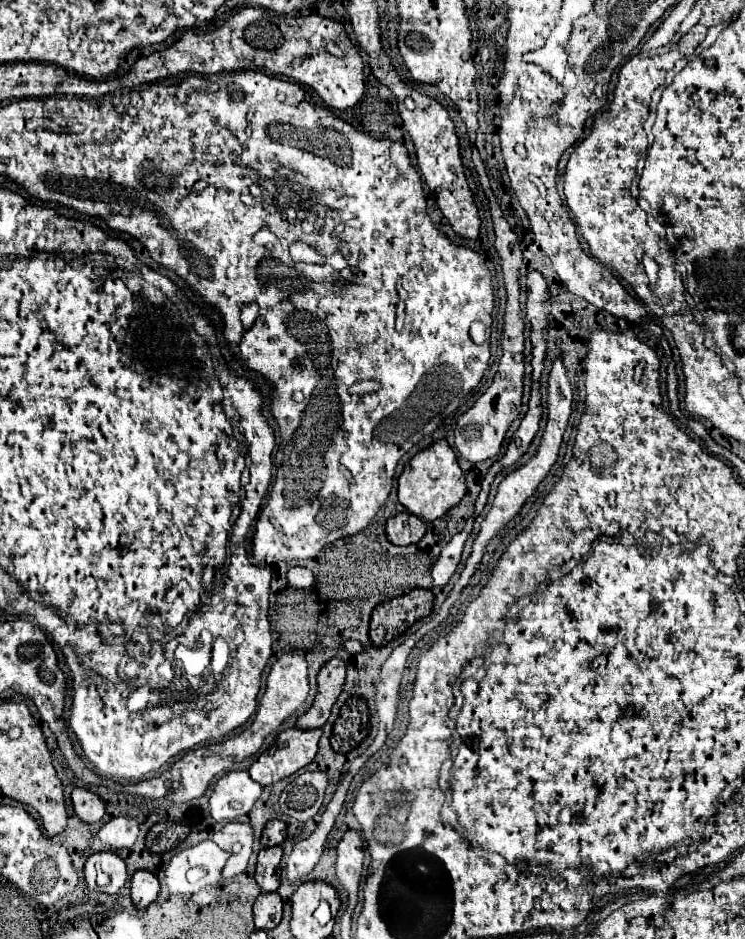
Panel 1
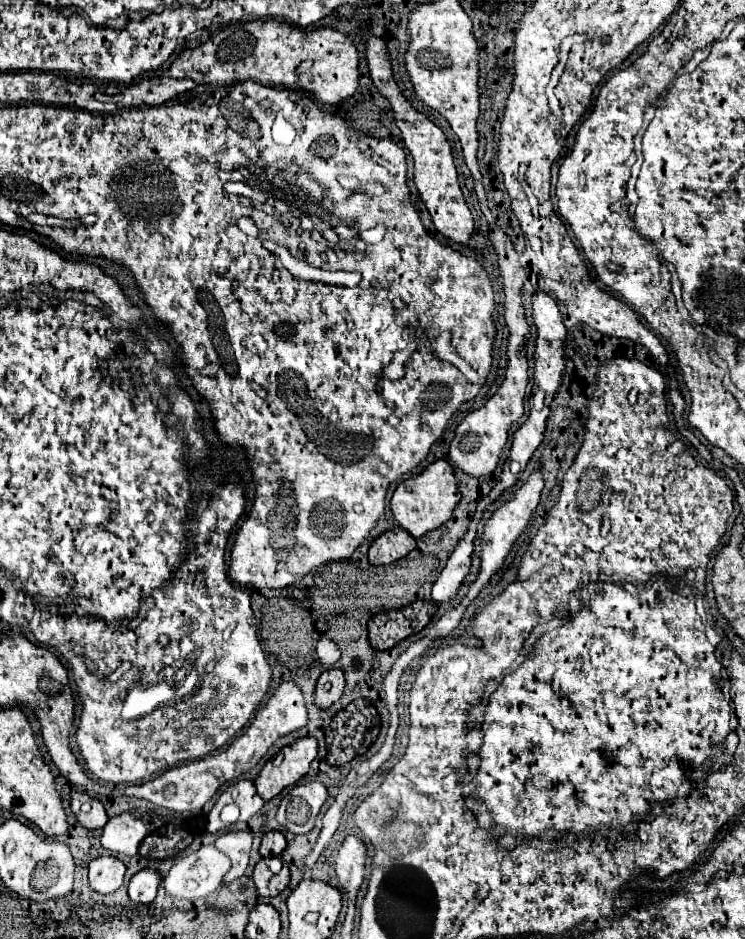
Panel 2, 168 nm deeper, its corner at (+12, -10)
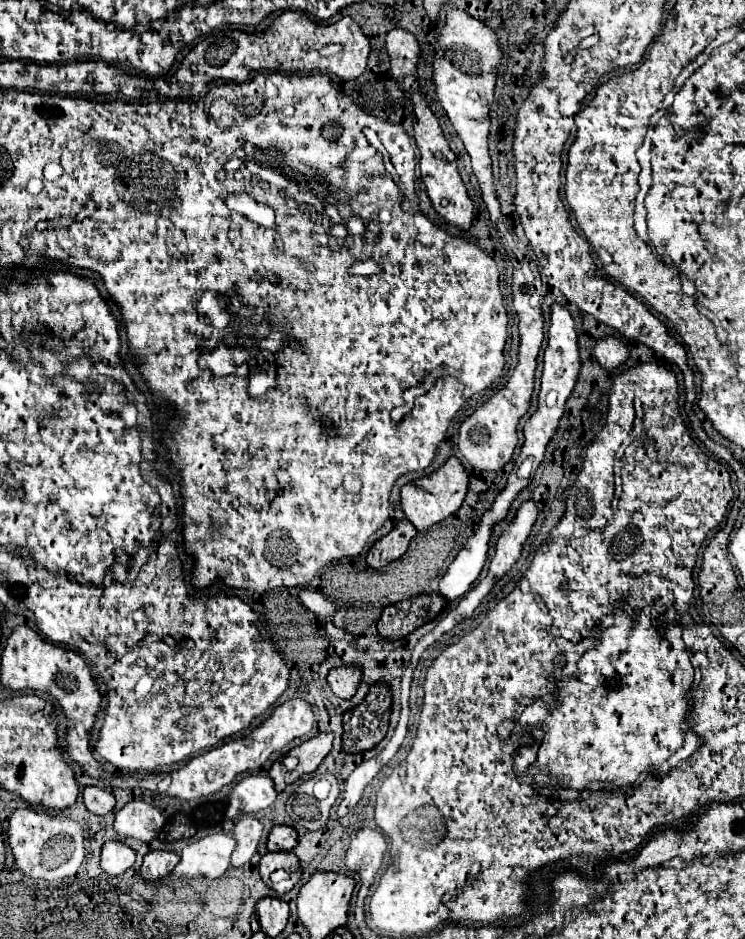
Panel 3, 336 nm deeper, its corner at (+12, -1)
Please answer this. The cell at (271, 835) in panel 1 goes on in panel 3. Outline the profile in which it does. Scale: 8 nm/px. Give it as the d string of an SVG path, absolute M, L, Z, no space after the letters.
M275 826L267 840L269 852L291 852L297 846L297 832L291 826Z

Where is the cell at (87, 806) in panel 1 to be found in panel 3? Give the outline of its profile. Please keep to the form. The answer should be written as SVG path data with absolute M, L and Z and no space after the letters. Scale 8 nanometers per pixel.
M87 786L83 790L83 798L85 798L87 810L93 814L99 814L99 816L105 816L115 808L115 796L97 786Z

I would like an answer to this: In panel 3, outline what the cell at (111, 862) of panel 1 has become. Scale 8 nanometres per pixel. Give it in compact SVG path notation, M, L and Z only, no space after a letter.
M105 842L101 852L101 868L107 874L123 874L135 862L135 850L125 842Z

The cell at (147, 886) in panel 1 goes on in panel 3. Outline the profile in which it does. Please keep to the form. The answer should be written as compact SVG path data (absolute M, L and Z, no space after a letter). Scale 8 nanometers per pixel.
M155 850L149 852L143 860L141 866L141 876L145 880L159 880L165 874L169 874L173 870L173 866L177 866L177 858L181 858L177 852L165 852L165 850Z

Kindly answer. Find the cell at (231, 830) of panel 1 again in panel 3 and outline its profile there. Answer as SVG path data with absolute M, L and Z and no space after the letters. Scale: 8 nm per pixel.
M243 816L235 830L233 830L233 836L237 838L237 848L231 856L231 864L233 866L243 866L251 860L251 856L255 854L257 850L257 844L261 840L261 834L263 834L263 824L253 818L253 816Z

